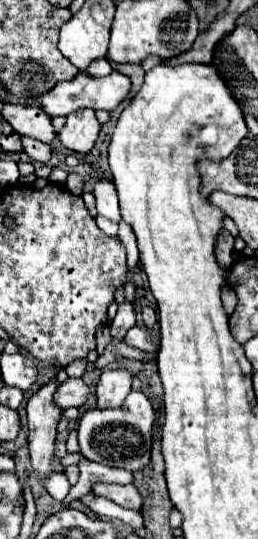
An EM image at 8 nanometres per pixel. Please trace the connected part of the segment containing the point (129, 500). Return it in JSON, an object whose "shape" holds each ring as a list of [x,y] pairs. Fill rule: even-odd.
{"shape":[[[99,483],[97,487],[93,487],[95,495],[101,495],[125,509],[133,509],[133,511],[141,511],[143,509],[143,497],[137,491],[135,485],[107,485],[107,483]]]}

